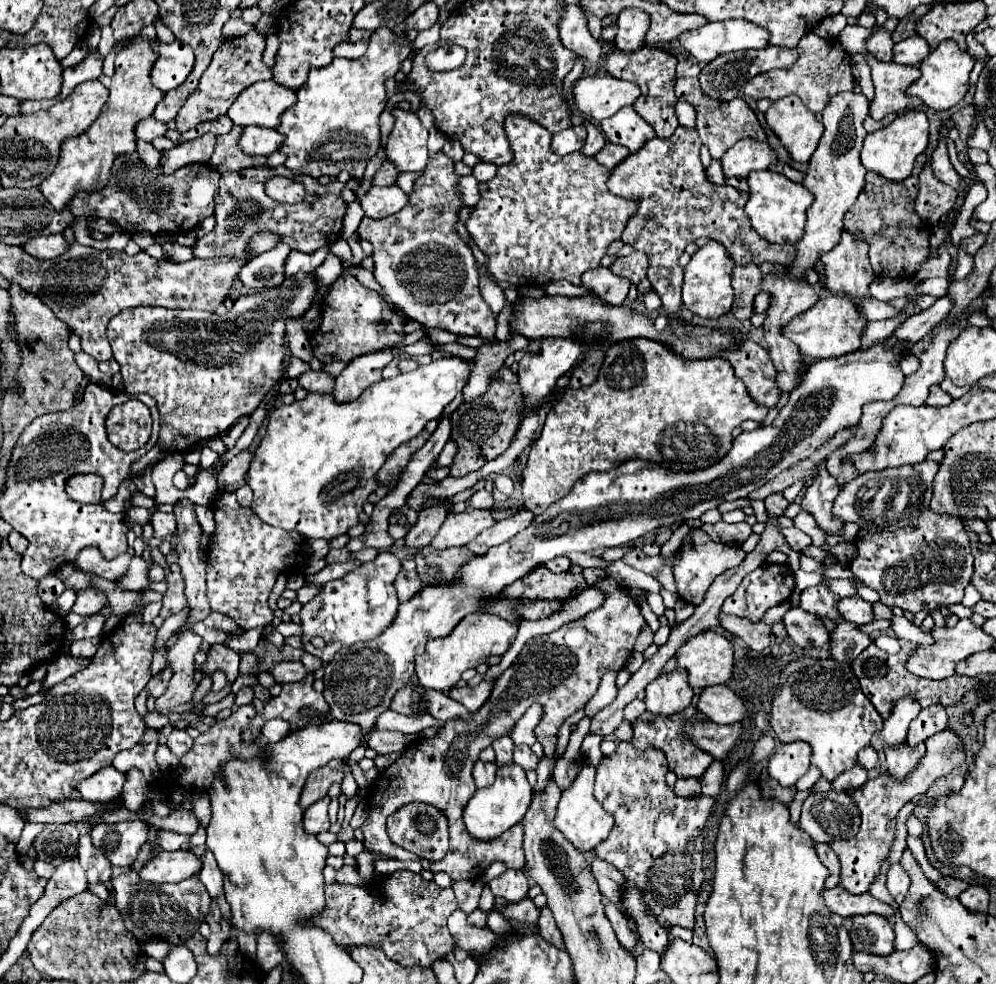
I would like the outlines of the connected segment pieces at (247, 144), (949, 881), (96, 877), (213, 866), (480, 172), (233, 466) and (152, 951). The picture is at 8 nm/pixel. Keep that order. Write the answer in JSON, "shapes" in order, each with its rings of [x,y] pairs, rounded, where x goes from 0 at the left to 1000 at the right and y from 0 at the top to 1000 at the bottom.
{"shapes":[[[[247,128],[239,146],[243,152],[247,152],[247,157],[269,159],[269,157],[277,154],[283,148],[283,144],[285,144],[285,140],[277,131]]],[[[948,890],[942,894],[942,904],[946,904],[948,909],[952,911],[962,911],[966,904],[970,904],[974,898],[968,896],[968,894],[962,894],[962,892],[954,892],[954,890]]],[[[90,848],[80,850],[78,870],[80,870],[82,882],[86,884],[88,898],[98,898],[98,896],[104,898],[104,896],[108,896],[112,892],[112,880],[110,880],[110,876],[106,876],[102,866],[92,860]]],[[[207,866],[207,868],[203,870],[203,876],[205,876],[205,880],[203,880],[203,886],[201,886],[201,890],[199,890],[199,892],[205,896],[205,900],[207,900],[209,909],[211,909],[213,913],[217,913],[217,915],[219,915],[223,929],[225,929],[225,931],[229,931],[229,935],[231,935],[231,921],[229,921],[227,913],[223,911],[225,888],[219,884],[219,878],[215,876],[215,870],[213,870],[213,868],[209,868],[209,866]]],[[[480,165],[476,171],[474,171],[474,179],[480,183],[480,185],[488,185],[492,181],[496,181],[498,177],[498,169],[496,167],[490,167],[490,165]]],[[[243,457],[235,465],[231,465],[219,482],[219,496],[235,500],[241,494],[245,494],[247,492],[245,484],[247,484],[247,478],[251,476],[251,470],[253,470],[251,457]]],[[[155,955],[155,957],[145,959],[145,967],[159,978],[165,978],[167,972],[171,970],[171,965],[173,965],[173,959],[169,959],[167,955]]]]}

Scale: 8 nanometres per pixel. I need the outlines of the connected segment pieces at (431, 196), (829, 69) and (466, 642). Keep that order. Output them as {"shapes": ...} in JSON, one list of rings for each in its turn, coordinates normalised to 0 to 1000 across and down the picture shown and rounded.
{"shapes":[[[[438,154],[430,163],[426,177],[416,185],[416,193],[412,195],[412,205],[392,222],[384,222],[384,224],[365,222],[359,232],[359,240],[371,244],[376,250],[373,262],[378,268],[376,270],[378,287],[412,325],[422,327],[428,333],[448,335],[458,341],[480,341],[486,348],[494,348],[498,343],[498,321],[482,301],[476,258],[458,238],[460,211],[466,209],[458,191],[460,183],[462,179],[456,177],[456,165],[446,154]]],[[[811,33],[809,37],[805,37],[805,41],[799,47],[801,51],[801,63],[791,69],[791,71],[773,71],[769,75],[761,75],[755,81],[751,81],[747,85],[747,98],[753,98],[757,102],[783,102],[787,98],[801,96],[805,100],[805,104],[815,112],[815,114],[823,114],[829,104],[843,93],[855,93],[857,91],[857,77],[855,77],[855,69],[853,69],[853,55],[849,55],[843,47],[843,43],[837,43],[837,39],[827,41],[823,37],[819,37],[817,33]]],[[[490,622],[470,624],[468,628],[464,628],[464,632],[460,632],[454,644],[432,650],[428,654],[428,663],[418,669],[418,687],[422,697],[440,703],[452,701],[462,691],[466,681],[486,675],[492,667],[504,667],[512,659],[518,642],[520,642],[518,632],[510,632]]]]}

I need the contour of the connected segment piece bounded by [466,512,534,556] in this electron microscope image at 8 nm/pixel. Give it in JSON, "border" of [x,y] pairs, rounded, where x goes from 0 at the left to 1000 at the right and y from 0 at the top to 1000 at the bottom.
{"border":[[[518,520],[516,524],[512,524],[504,530],[498,530],[494,537],[480,543],[476,547],[476,551],[468,553],[468,557],[478,565],[488,563],[488,559],[492,559],[492,555],[500,555],[500,553],[512,549],[514,545],[518,545],[522,539],[526,539],[534,530],[534,526],[536,526],[534,520]]]}

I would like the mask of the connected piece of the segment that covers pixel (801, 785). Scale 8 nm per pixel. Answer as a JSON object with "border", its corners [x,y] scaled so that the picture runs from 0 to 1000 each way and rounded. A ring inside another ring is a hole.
{"border":[[[813,778],[811,785],[797,797],[799,803],[811,803],[813,799],[817,799],[817,795],[823,791],[823,783],[819,778]]]}

